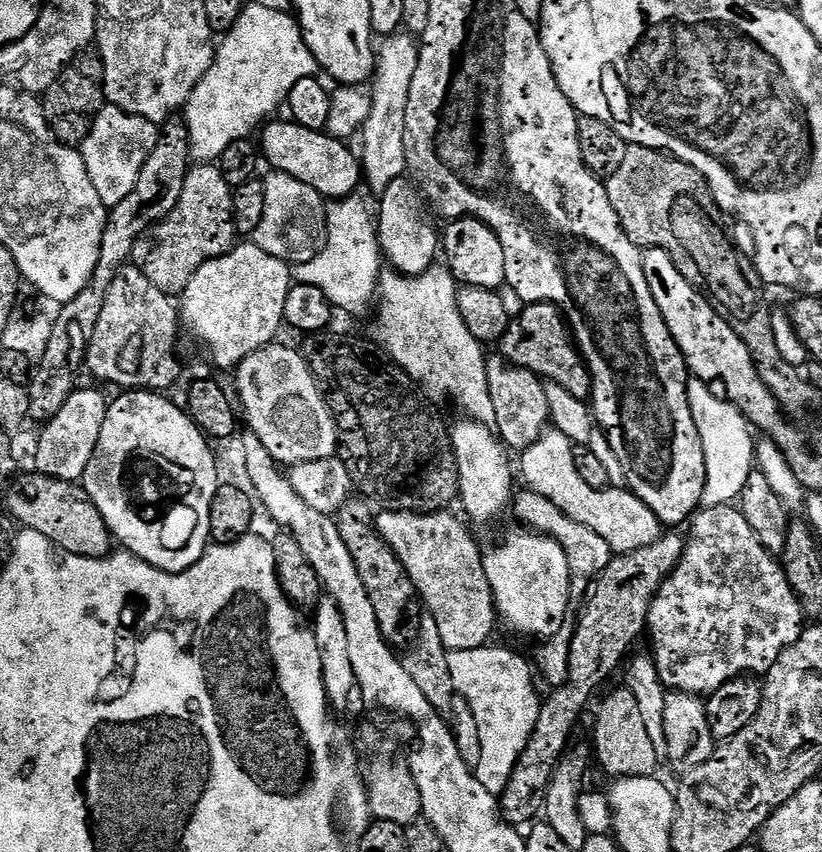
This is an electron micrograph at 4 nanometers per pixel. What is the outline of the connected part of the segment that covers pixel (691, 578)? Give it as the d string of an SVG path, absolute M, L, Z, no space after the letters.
M705 507L703 510L697 511L694 523L696 523L696 526L692 532L693 540L687 541L680 565L669 577L667 583L663 585L659 595L656 596L656 603L653 604L652 613L648 616L648 628L650 629L650 636L652 632L652 644L656 647L654 661L657 670L660 673L668 673L668 686L671 689L692 693L693 696L704 698L719 691L732 680L747 677L749 674L758 674L754 672L764 672L767 668L774 667L779 660L781 663L782 657L788 649L795 646L800 641L800 637L804 635L806 621L804 621L803 608L805 605L802 603L801 597L797 595L796 590L792 588L785 572L785 565L762 544L759 534L755 532L754 527L744 517L739 507Z

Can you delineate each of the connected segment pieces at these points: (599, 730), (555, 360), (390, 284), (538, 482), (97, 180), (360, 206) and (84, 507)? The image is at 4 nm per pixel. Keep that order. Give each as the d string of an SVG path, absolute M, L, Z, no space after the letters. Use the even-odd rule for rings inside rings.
M632 690L626 692L612 692L600 704L600 713L596 716L596 752L600 755L600 764L612 775L612 778L626 776L650 776L657 770L662 758L662 748L652 737L652 728L644 717L644 708L636 701L637 693Z
M535 302L529 303L524 309L526 310L521 316L519 313L515 317L515 327L504 336L502 347L505 352L512 355L511 359L521 368L538 373L552 384L562 385L573 396L587 397L587 392L592 388L592 380L588 377L589 365L568 333L568 324L560 313L563 312L561 305Z
M433 266L420 276L393 275L384 284L380 317L372 324L371 339L417 385L449 392L477 422L496 420L490 374L488 378L484 365L485 345L477 340L460 311L456 277L444 266Z
M555 430L547 431L539 440L529 443L526 450L528 453L524 456L522 476L523 479L524 476L528 479L527 487L540 496L545 496L547 500L553 500L581 523L600 533L617 553L637 552L660 539L660 519L637 493L635 496L632 492L624 492L628 490L620 486L595 488L580 473L580 468L576 465L577 445L566 434Z
M106 106L96 116L96 122L78 151L88 167L90 178L101 196L108 202L119 202L138 186L138 178L148 165L148 158L158 143L157 125L151 120L123 112L121 108Z
M344 198L333 203L328 208L328 244L314 258L305 264L297 264L294 268L294 280L297 284L309 284L318 286L329 298L333 305L340 308L364 308L376 296L376 287L380 284L380 256L382 249L380 244L380 234L377 221L374 219L374 212L367 208L362 201L357 198Z
M34 471L15 480L6 493L7 515L25 529L42 533L53 544L79 556L98 558L110 552L110 529L106 518L92 500L92 492L77 481L63 480L58 476L48 476Z

